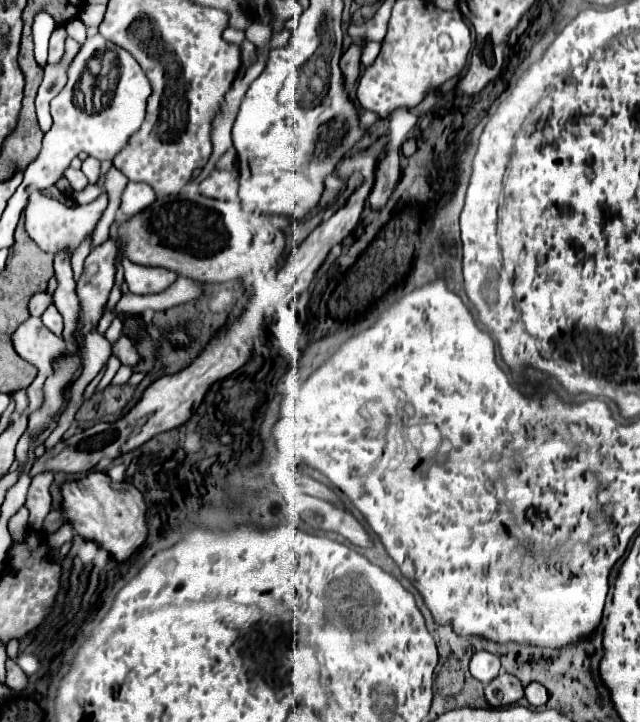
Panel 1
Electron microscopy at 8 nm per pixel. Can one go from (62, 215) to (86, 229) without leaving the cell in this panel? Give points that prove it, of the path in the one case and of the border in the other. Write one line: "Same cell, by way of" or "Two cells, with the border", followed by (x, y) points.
Same cell, by way of (76, 216)

